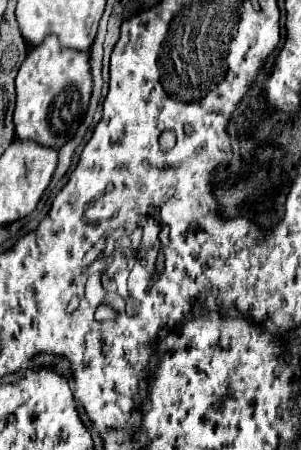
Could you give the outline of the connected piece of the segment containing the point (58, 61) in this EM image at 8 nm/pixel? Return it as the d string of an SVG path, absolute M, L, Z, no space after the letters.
M54 35L46 37L42 45L28 51L28 57L16 75L16 135L20 139L30 139L40 145L60 149L74 137L76 129L84 121L90 95L92 75L88 53L62 47Z

